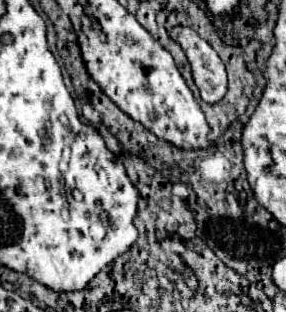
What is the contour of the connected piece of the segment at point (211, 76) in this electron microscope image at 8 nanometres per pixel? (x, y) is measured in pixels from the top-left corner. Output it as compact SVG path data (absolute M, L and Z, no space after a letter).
M176 26L169 34L187 54L201 98L219 102L227 92L227 74L217 52L190 27Z

